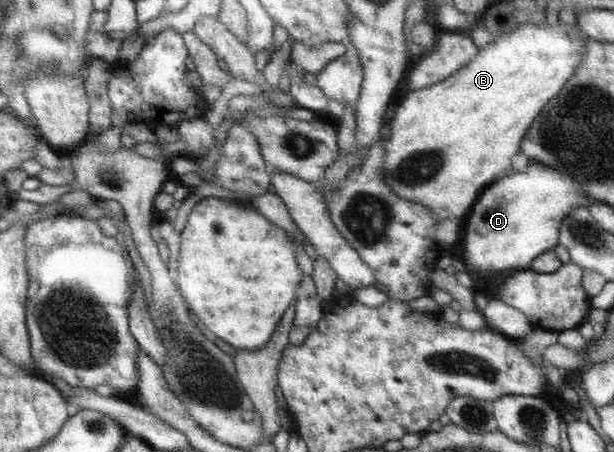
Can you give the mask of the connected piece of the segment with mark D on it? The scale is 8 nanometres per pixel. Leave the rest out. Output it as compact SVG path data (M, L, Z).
M527 159L525 169L517 169L512 174L491 183L473 204L468 214L473 215L473 219L469 221L465 231L467 261L483 273L529 269L536 257L555 248L559 241L562 223L574 209L582 207L587 199L593 197L571 174L553 169L540 161Z

